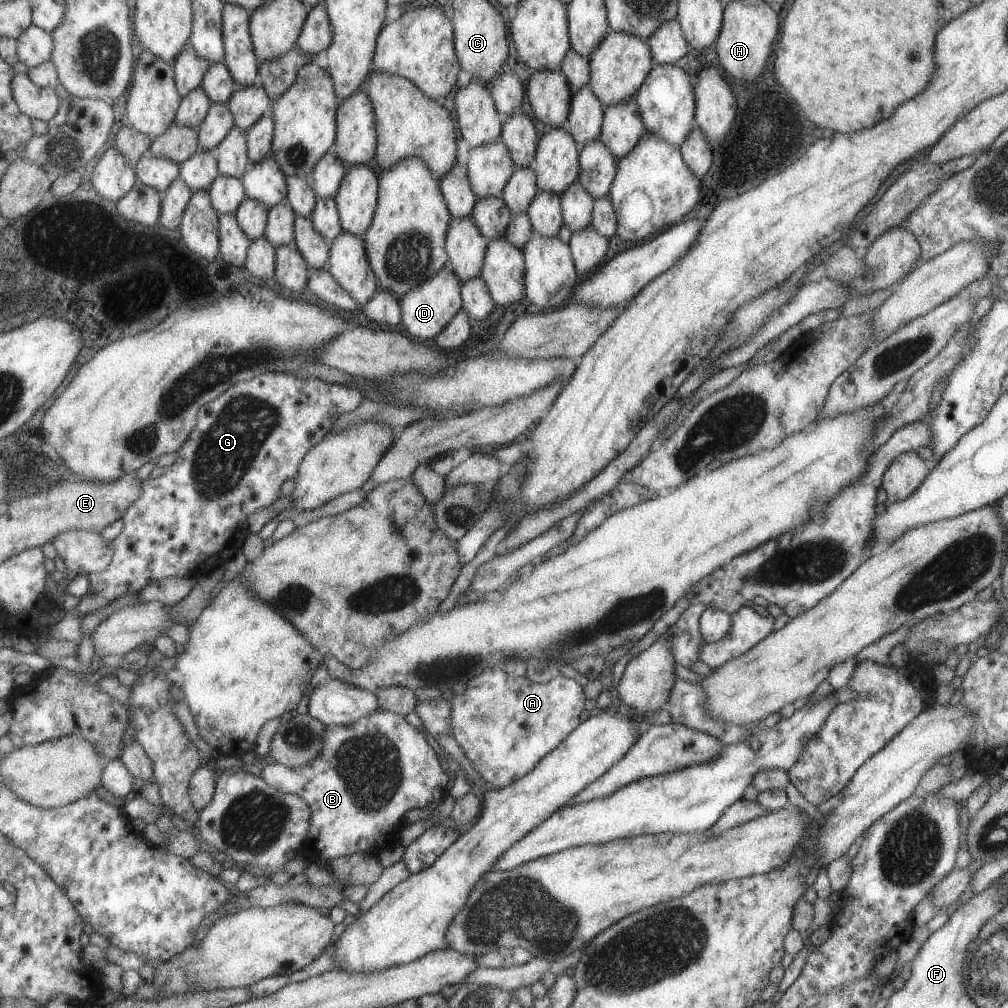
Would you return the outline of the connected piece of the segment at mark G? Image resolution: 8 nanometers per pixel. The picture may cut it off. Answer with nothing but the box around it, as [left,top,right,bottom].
[74,373,364,616]

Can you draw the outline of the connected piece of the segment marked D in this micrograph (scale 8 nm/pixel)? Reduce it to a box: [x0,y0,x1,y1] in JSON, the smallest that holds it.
[398,266,462,342]

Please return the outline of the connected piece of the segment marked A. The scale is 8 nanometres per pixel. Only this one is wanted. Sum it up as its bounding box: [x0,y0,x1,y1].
[450,669,585,788]

